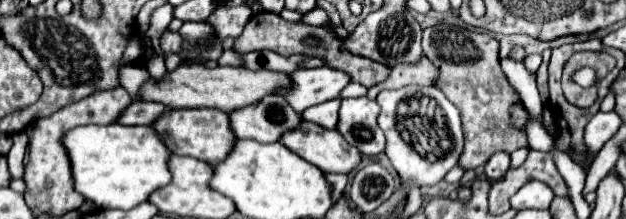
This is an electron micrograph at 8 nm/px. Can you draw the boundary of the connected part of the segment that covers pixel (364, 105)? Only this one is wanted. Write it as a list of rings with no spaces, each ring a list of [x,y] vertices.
[[[367,96],[345,98],[341,102],[337,130],[351,146],[357,146],[363,154],[381,154],[385,150],[385,136],[377,124],[377,116],[379,104],[375,100],[369,100]]]

